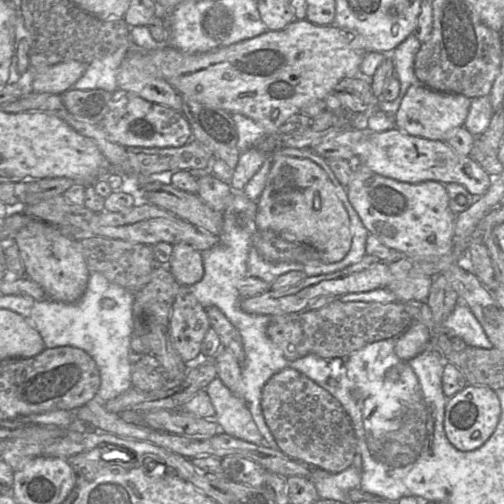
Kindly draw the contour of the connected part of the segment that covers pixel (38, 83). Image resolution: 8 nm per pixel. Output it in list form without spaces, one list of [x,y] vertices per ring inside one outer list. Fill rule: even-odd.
[[[71,60],[34,71],[32,91],[61,95],[73,88],[75,82],[84,74],[86,67],[85,63]]]

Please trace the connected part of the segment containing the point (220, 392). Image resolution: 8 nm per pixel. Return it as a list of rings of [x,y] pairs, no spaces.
[[[214,378],[204,389],[215,409],[219,430],[243,441],[270,448],[260,434],[245,401]]]

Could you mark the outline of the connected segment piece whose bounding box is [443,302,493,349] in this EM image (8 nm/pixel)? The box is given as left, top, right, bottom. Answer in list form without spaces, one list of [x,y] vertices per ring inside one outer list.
[[[459,302],[444,320],[443,327],[449,337],[461,338],[468,346],[483,349],[493,348],[483,327],[464,302]]]

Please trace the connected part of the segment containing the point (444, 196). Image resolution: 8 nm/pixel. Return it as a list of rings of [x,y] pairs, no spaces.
[[[356,165],[347,196],[369,234],[376,236],[391,250],[402,252],[415,260],[438,259],[453,251],[456,217],[449,208],[449,196],[444,184],[437,181],[415,184],[400,182],[376,174],[363,165]]]

